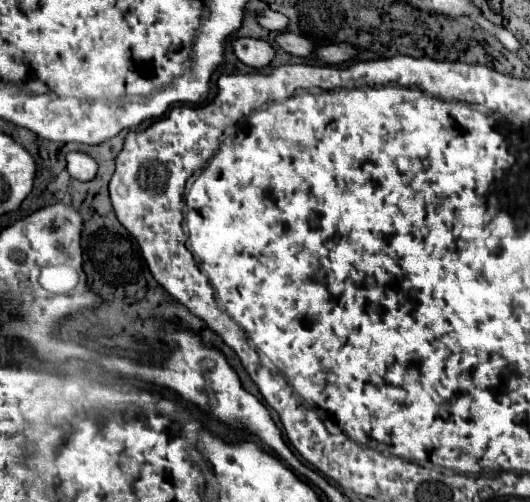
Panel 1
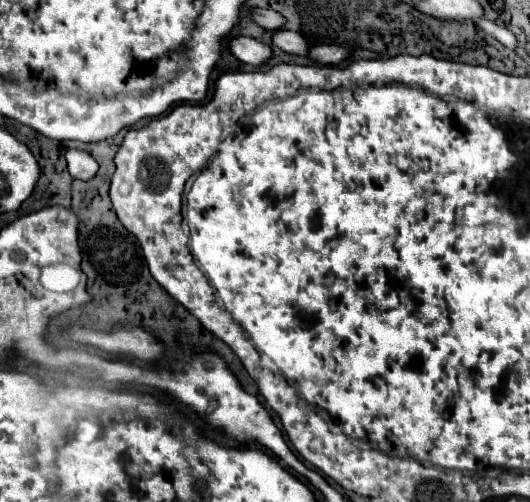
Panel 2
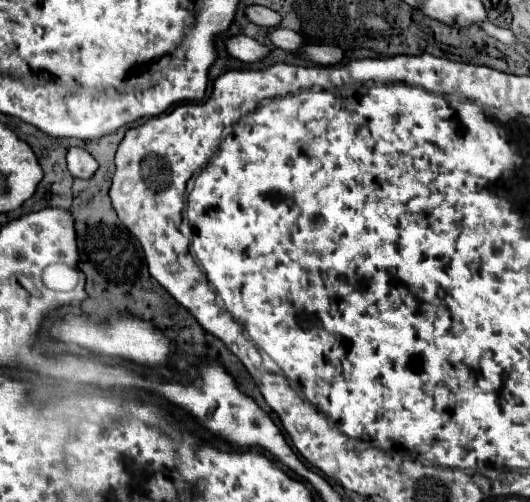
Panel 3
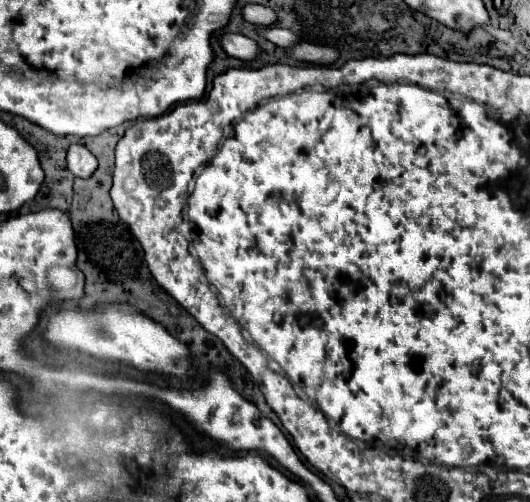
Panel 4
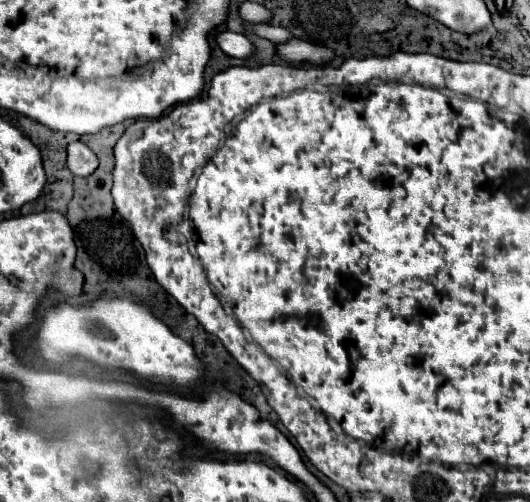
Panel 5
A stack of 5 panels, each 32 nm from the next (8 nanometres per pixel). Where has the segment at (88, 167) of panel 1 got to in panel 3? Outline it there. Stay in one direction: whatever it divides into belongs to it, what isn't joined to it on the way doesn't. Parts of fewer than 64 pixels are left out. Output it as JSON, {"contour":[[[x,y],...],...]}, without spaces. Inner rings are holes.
{"contour":[[[74,146],[68,150],[68,170],[74,178],[92,178],[98,170],[98,162],[88,150]]]}

